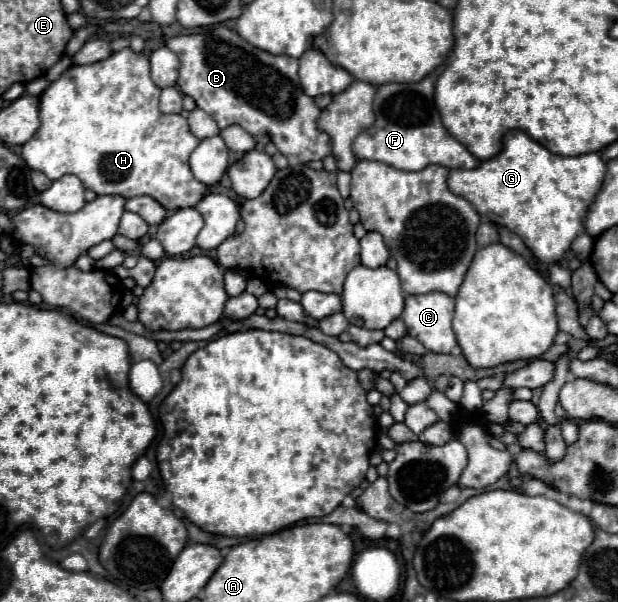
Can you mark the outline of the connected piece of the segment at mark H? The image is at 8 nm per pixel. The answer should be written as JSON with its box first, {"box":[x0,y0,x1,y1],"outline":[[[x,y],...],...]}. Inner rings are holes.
{"box":[23,48,209,210],"outline":[[[123,48],[113,52],[107,60],[71,66],[59,80],[51,82],[41,94],[41,128],[23,144],[23,160],[29,168],[47,174],[51,180],[59,180],[65,174],[75,174],[87,190],[95,194],[119,194],[125,198],[151,196],[167,210],[193,208],[209,192],[209,188],[195,180],[189,168],[189,156],[197,148],[199,138],[189,130],[187,120],[181,114],[161,114],[159,92],[149,76],[149,58],[143,52]]]}

